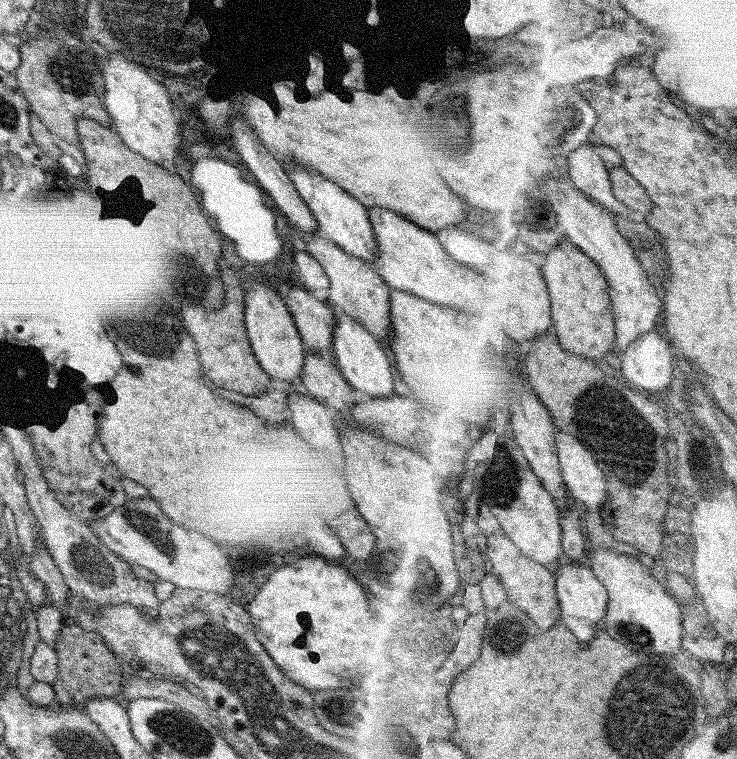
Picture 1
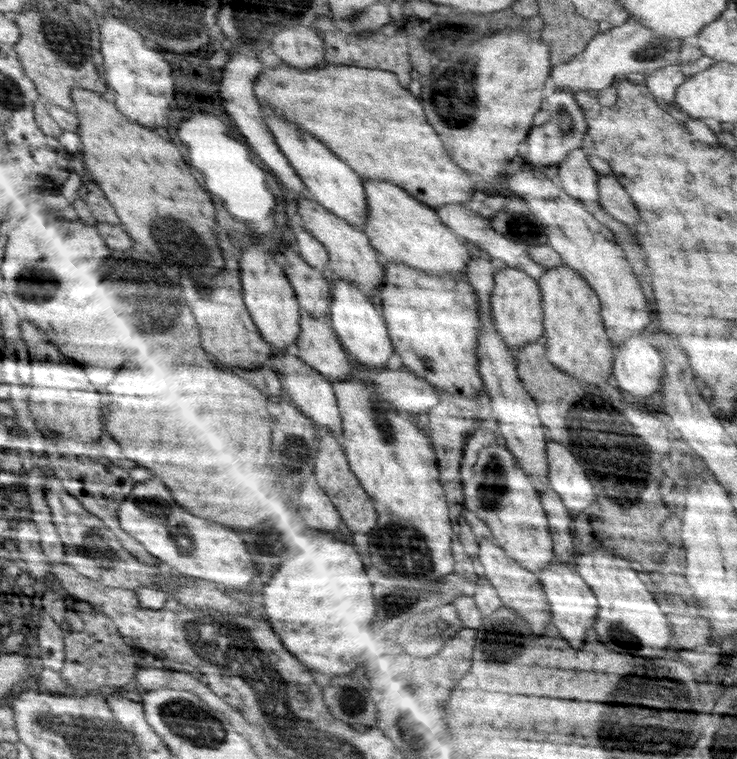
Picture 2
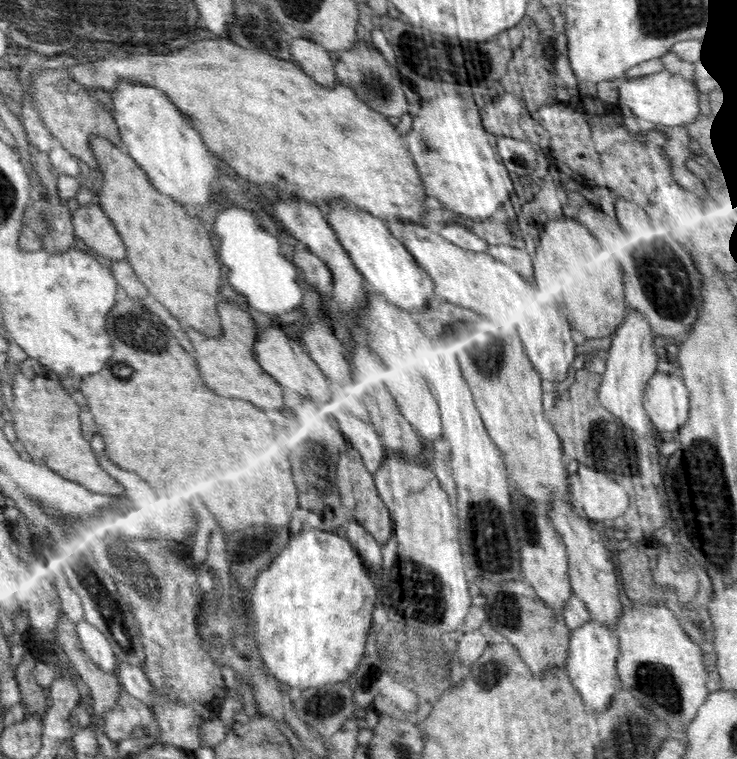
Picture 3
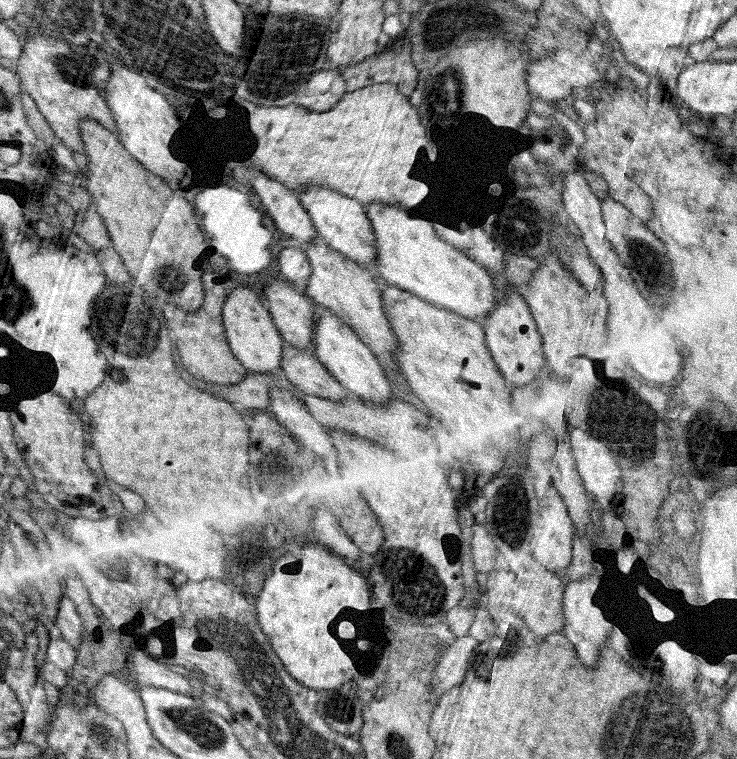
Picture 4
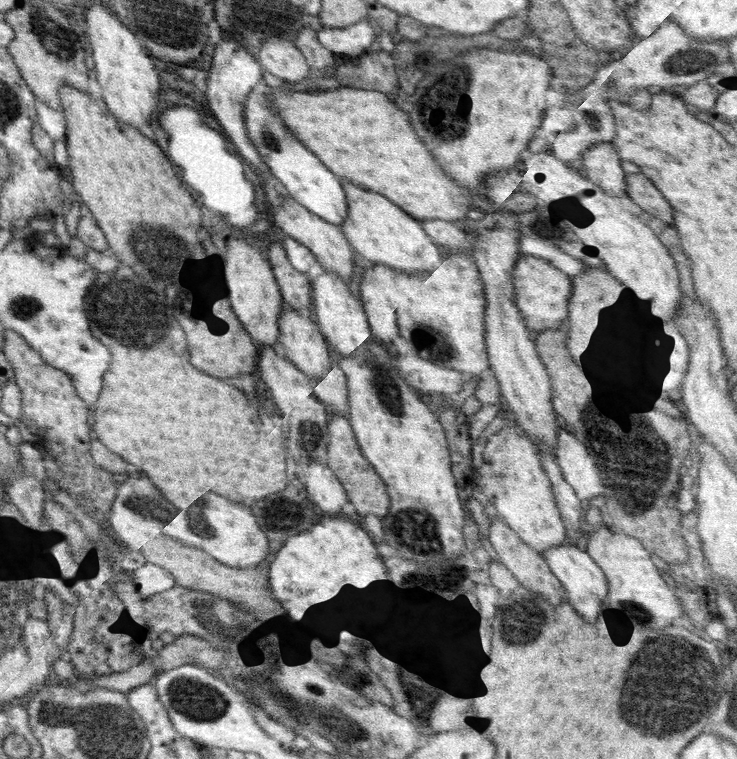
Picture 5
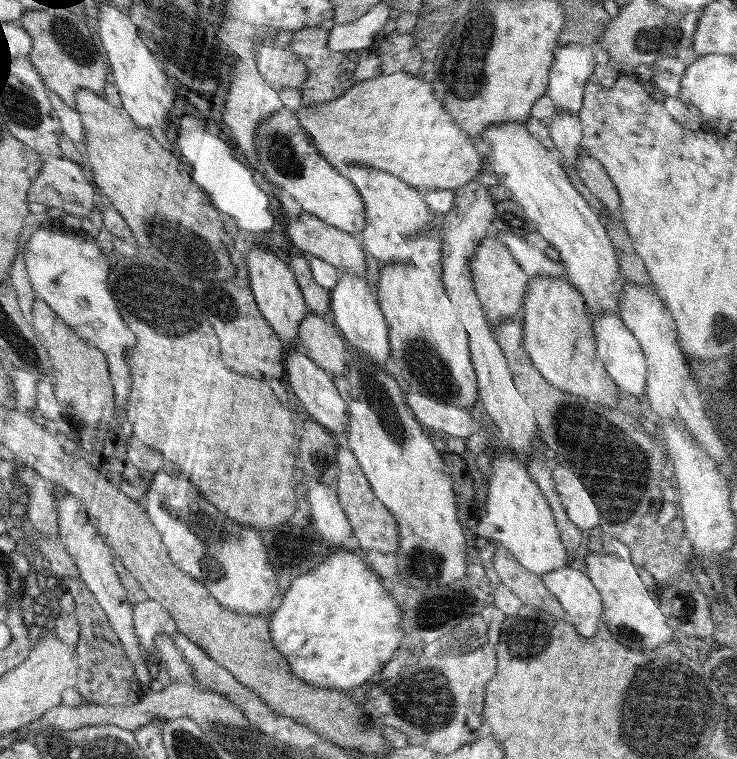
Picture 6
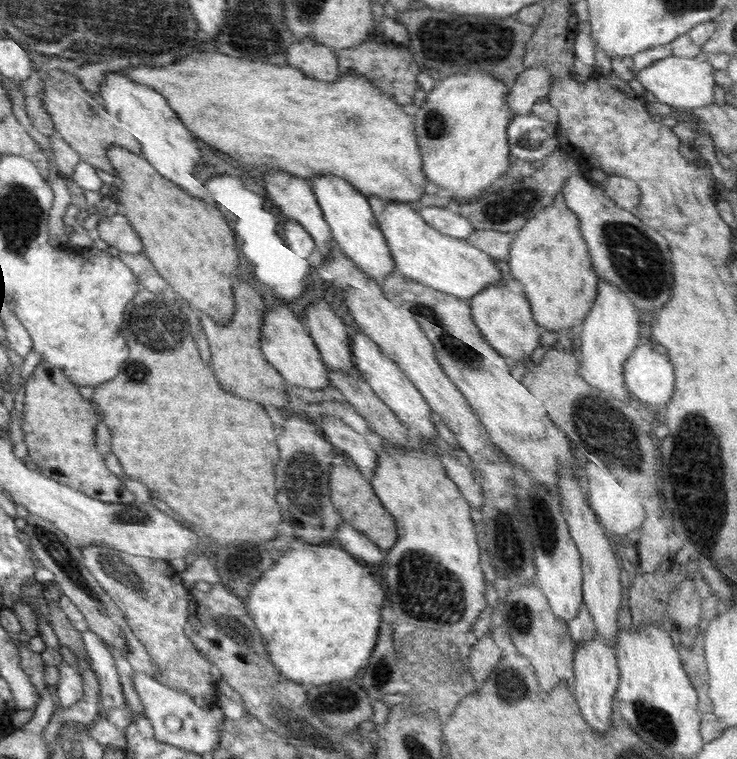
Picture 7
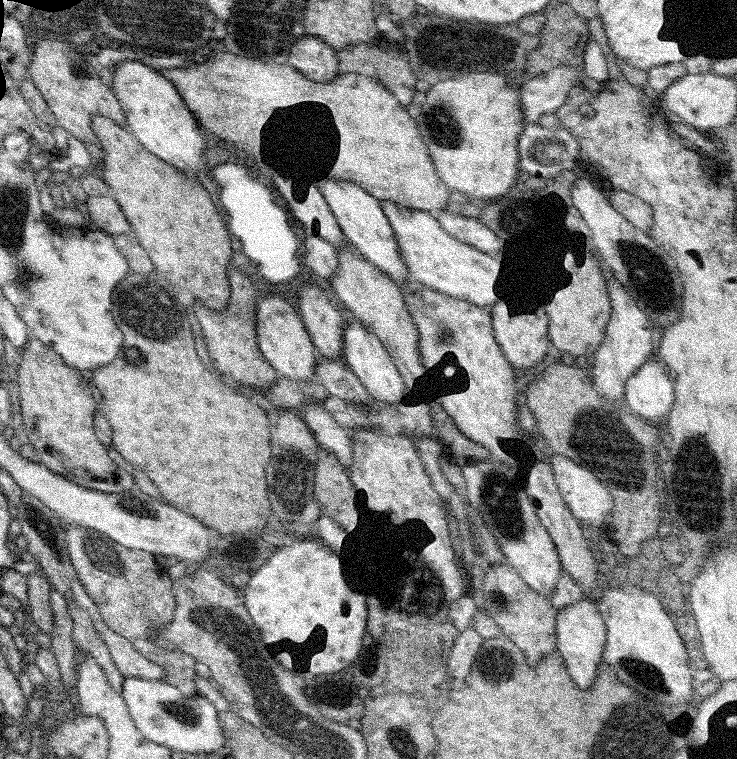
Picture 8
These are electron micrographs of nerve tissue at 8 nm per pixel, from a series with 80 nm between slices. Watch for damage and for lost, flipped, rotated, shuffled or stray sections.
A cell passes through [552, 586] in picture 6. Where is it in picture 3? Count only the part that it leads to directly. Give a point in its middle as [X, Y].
[593, 654]

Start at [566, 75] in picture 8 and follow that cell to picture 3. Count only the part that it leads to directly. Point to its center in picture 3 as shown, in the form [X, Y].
[501, 118]

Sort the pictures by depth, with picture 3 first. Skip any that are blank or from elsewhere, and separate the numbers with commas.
3, 7, 8, 4, 1, 2, 5, 6

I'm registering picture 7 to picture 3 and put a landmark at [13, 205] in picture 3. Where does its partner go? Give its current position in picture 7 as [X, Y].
[39, 214]

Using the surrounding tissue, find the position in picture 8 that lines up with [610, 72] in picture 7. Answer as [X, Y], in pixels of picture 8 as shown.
[621, 88]

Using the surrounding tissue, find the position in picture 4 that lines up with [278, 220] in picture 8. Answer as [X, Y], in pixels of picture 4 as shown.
[259, 236]

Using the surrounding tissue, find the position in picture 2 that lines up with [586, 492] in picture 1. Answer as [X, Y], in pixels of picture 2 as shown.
[578, 504]

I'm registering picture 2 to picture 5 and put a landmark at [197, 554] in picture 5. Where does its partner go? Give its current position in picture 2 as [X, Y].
[191, 577]

